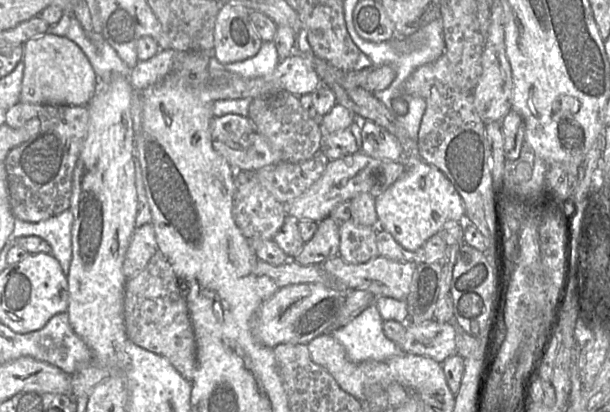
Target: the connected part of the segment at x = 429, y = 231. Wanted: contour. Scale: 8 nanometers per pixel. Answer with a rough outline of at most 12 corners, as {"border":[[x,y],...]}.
{"border":[[422,159],[375,197],[378,228],[419,252],[465,219],[449,179]]}

